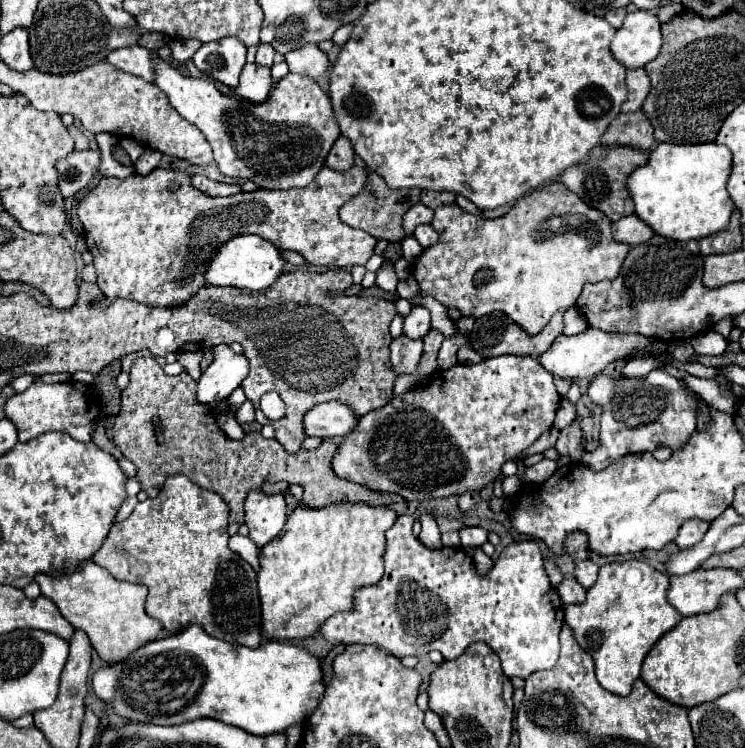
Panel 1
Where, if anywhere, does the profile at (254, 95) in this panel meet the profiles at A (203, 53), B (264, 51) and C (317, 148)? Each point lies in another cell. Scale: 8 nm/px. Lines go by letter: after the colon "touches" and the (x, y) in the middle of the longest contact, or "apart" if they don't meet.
A: touches (239, 75)
B: touches (262, 65)
C: touches (255, 102)

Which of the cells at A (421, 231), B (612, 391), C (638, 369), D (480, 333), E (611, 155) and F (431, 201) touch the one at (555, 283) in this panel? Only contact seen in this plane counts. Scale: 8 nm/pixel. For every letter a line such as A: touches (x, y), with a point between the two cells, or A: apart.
A: touches (437, 237)
B: apart
C: apart
D: touches (518, 324)
E: touches (585, 202)
F: touches (444, 204)

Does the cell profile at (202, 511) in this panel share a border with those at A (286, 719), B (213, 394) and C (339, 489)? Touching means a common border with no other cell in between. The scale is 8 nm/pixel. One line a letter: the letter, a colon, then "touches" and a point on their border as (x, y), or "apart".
A: touches (215, 637)
B: apart
C: touches (203, 488)

